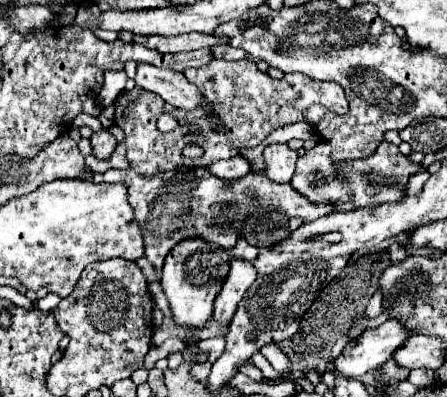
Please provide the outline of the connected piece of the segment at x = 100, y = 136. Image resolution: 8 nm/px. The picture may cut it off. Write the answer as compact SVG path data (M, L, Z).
M106 128L94 132L92 138L90 138L90 142L94 146L94 156L100 158L100 160L106 160L114 152L114 148L118 144L118 140L114 138L114 134L110 130L106 130Z

